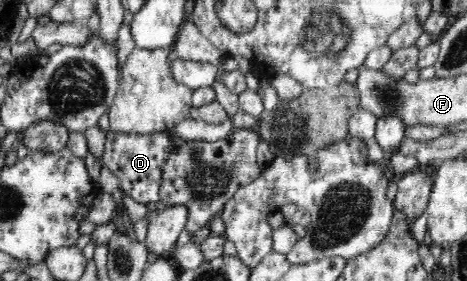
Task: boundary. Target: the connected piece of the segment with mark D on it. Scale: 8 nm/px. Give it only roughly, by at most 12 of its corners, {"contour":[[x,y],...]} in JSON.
{"contour":[[108,132],[101,163],[136,202],[159,201],[170,133]]}

